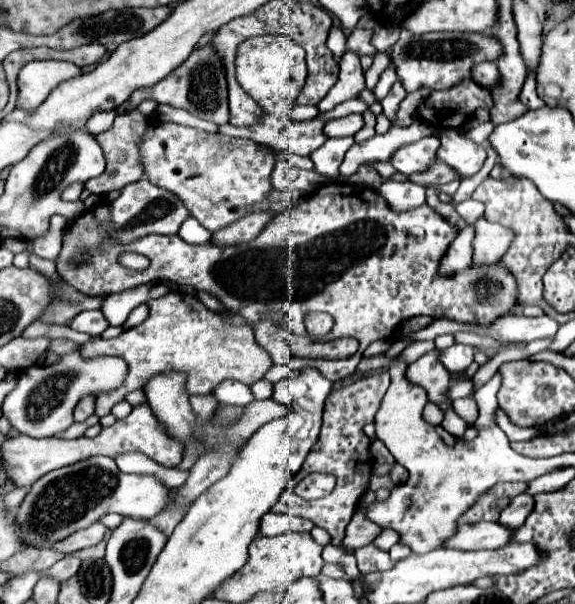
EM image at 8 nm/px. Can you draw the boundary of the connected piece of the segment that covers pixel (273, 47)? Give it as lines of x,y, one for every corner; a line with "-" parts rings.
255,36
255,38
245,40
237,52
237,80
243,86
243,90
259,102
259,106
263,108
263,118
255,126
223,124
223,126
219,126
219,132
227,134
227,136
235,136
235,138
249,138
253,142
271,146
275,150
291,150
293,154
309,156
313,150
317,150
319,146
325,144
323,126
329,120
343,118
353,112
361,114
367,108
367,104
361,100
349,100
349,102
339,104
331,112
319,114
317,118
313,118
309,122
294,122
290,119
289,110
291,110
291,104
295,102
295,96
299,94
301,86
305,84
305,78
307,78
305,52
291,38
287,38
287,36

